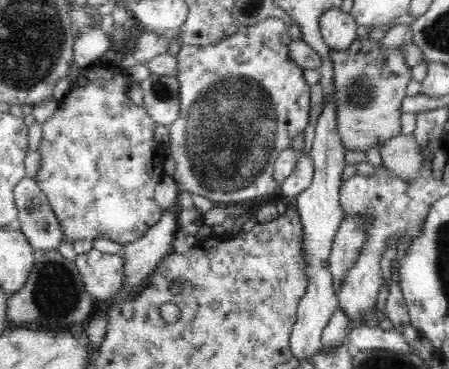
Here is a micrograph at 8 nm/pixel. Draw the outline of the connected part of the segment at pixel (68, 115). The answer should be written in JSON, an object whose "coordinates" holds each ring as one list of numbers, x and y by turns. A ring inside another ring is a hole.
{"coordinates":[[107,64,107,66,92,65,79,70,78,75,67,87,66,95,60,99,59,108,53,116,42,122,42,138,39,143,38,150,41,154,41,167,39,173,34,179,39,186,39,189,47,196,50,206,52,207,55,216,61,222,62,230,66,234,65,241,75,244,77,240,92,240,96,237,105,237,115,241,119,245,131,244,135,242,153,226,160,222,164,211,155,199,154,190,157,184,163,180,164,159,165,153,161,144,155,141,155,121,149,116,149,113,143,106,137,105,131,101,127,95,127,90,131,86,131,81,127,77,125,69,119,65]]}

